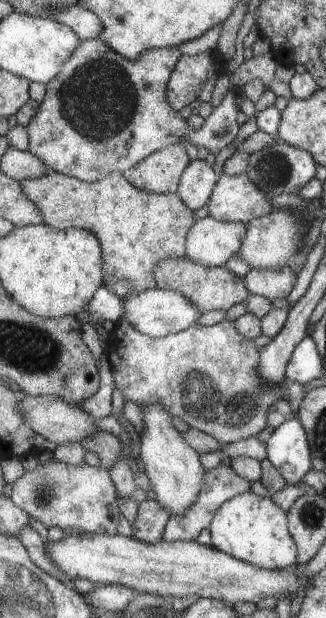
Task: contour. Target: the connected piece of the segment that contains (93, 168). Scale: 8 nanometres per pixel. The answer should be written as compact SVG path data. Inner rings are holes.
M103 40L81 41L62 71L46 83L44 100L26 127L28 151L40 157L52 172L62 173L89 183L114 171L124 172L161 148L175 145L191 128L167 99L167 84L182 58L178 47L150 49L136 60L123 57Z

